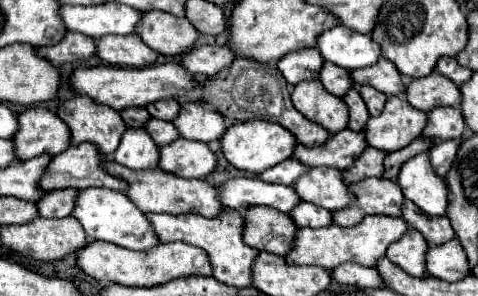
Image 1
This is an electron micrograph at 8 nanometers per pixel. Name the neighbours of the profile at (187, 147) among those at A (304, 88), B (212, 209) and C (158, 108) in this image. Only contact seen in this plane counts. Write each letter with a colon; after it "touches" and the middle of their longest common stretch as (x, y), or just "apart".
A: apart
B: touches (178, 174)
C: apart

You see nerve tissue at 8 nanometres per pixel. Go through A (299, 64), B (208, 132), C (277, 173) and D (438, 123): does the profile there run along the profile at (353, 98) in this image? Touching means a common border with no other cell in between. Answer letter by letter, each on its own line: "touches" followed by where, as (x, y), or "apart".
A: apart
B: apart
C: apart
D: apart

